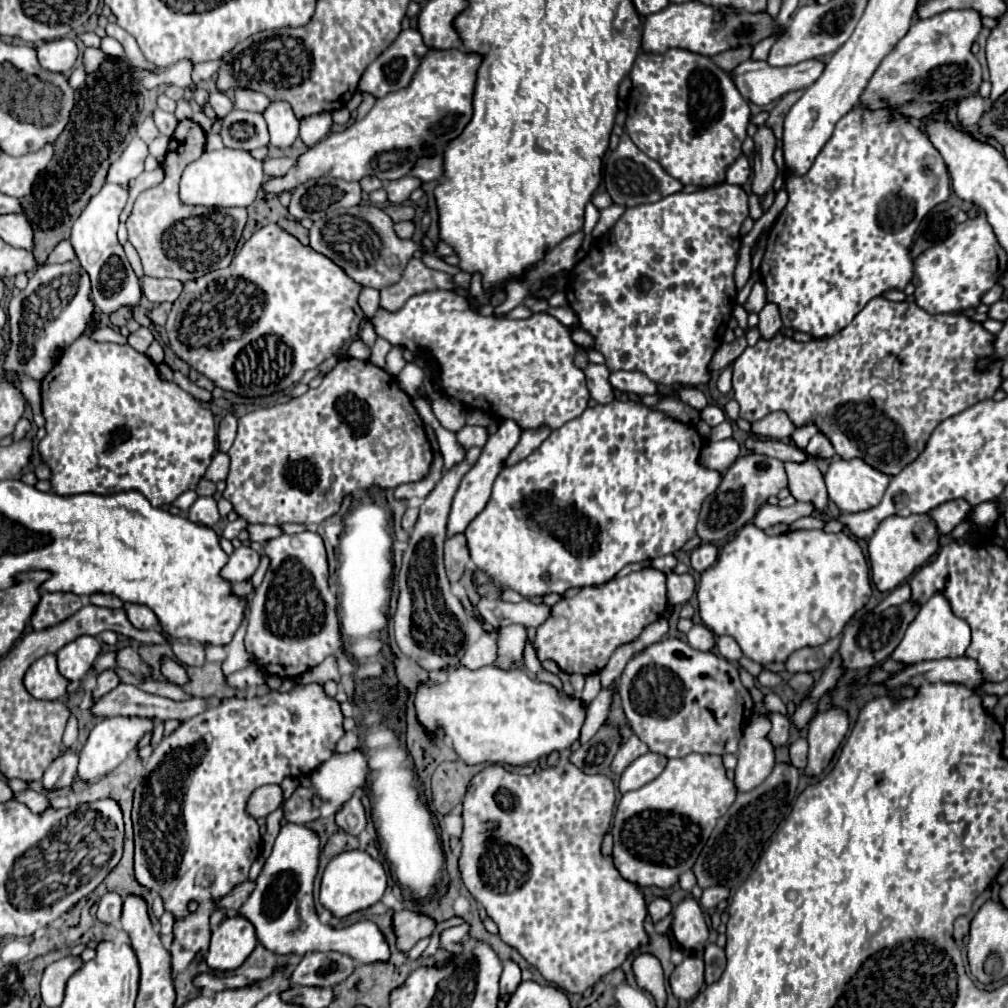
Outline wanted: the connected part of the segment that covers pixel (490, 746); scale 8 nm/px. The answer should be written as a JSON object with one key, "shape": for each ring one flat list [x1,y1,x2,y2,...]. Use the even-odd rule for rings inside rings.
{"shape":[[463,666,449,668,449,680,445,684,423,684,415,694,415,708,419,722,433,734,439,734,441,728,451,738,455,752,467,764,509,764,525,766,539,758,549,756,553,750,561,752,571,748,579,740,579,730,585,722,587,706,577,696,567,696,555,686,533,680,523,668,517,670,499,670,497,666,483,666,479,670,467,670]]}

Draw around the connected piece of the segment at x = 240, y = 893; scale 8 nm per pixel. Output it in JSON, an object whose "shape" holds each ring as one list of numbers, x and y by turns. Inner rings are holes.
{"shape":[[243,882,243,884,239,884,239,886,235,886,235,890,227,896,227,898,223,898,223,902,221,902,221,908,225,910,225,912,231,912,231,910,237,910,245,900,247,900,247,894,251,894,251,890,253,890,255,886,253,886,253,882]]}

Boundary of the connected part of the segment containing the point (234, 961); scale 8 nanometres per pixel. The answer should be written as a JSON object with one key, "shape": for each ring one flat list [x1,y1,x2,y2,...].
{"shape":[[237,914,227,916,219,928,213,930,211,948,207,952,207,966,211,970,229,972,239,968,257,946,255,928]]}

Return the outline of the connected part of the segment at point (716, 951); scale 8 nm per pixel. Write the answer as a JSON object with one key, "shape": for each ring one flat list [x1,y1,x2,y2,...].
{"shape":[[707,944,703,960,705,960,705,984,719,980,719,976,725,970,725,950,719,948,717,944]]}

